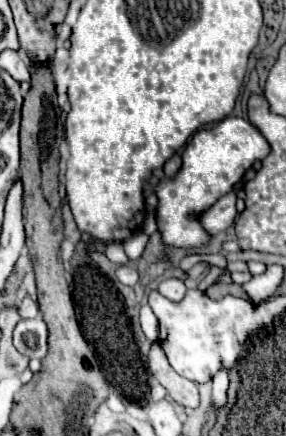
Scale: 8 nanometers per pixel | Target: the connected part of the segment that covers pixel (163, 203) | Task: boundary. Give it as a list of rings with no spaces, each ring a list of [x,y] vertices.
[[[226,117],[220,123],[216,123],[214,127],[210,127],[210,129],[196,131],[192,135],[192,139],[188,141],[188,145],[184,147],[182,169],[178,171],[178,175],[172,177],[172,179],[164,179],[162,181],[162,189],[156,189],[156,195],[160,199],[160,205],[158,205],[158,227],[162,231],[164,243],[174,245],[174,247],[184,247],[184,249],[192,249],[192,247],[204,245],[208,241],[208,233],[200,227],[198,219],[190,219],[190,215],[192,213],[200,215],[202,211],[210,209],[222,195],[232,191],[232,187],[242,179],[242,175],[256,161],[262,161],[268,153],[270,153],[268,141],[242,117]]]

